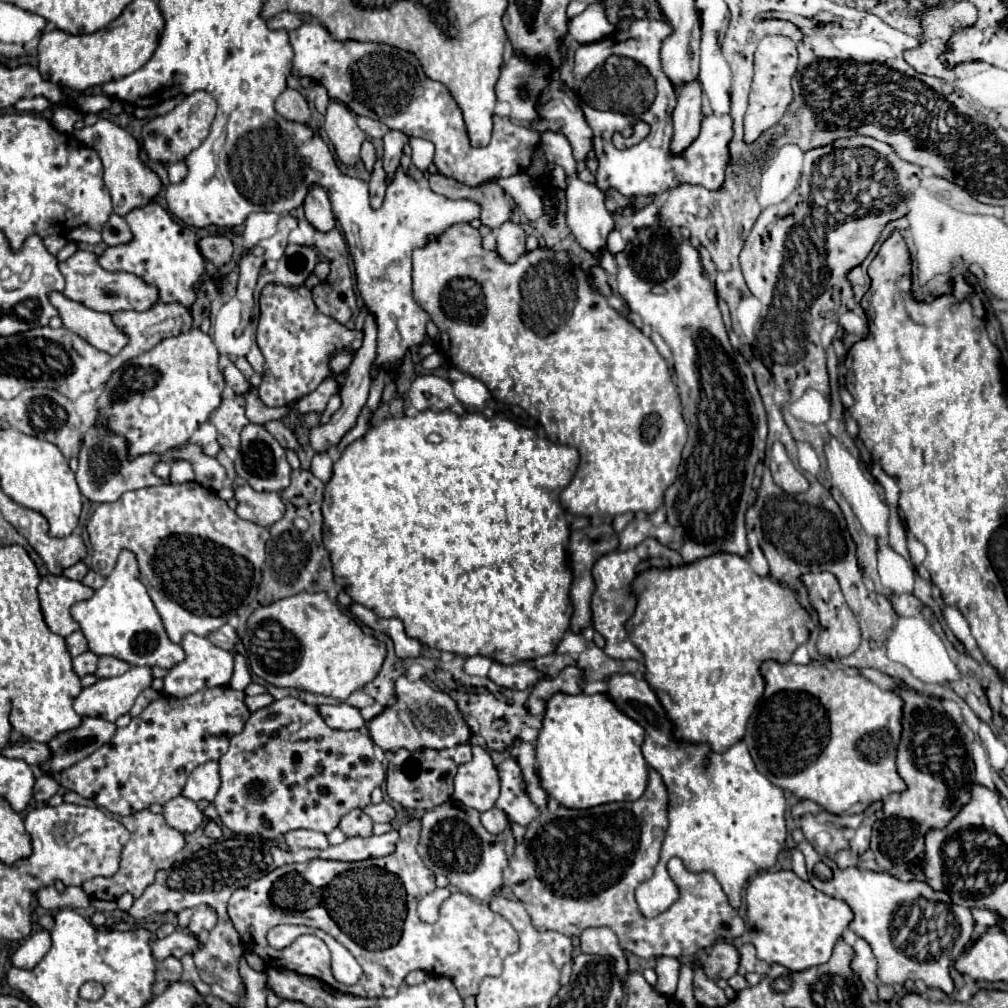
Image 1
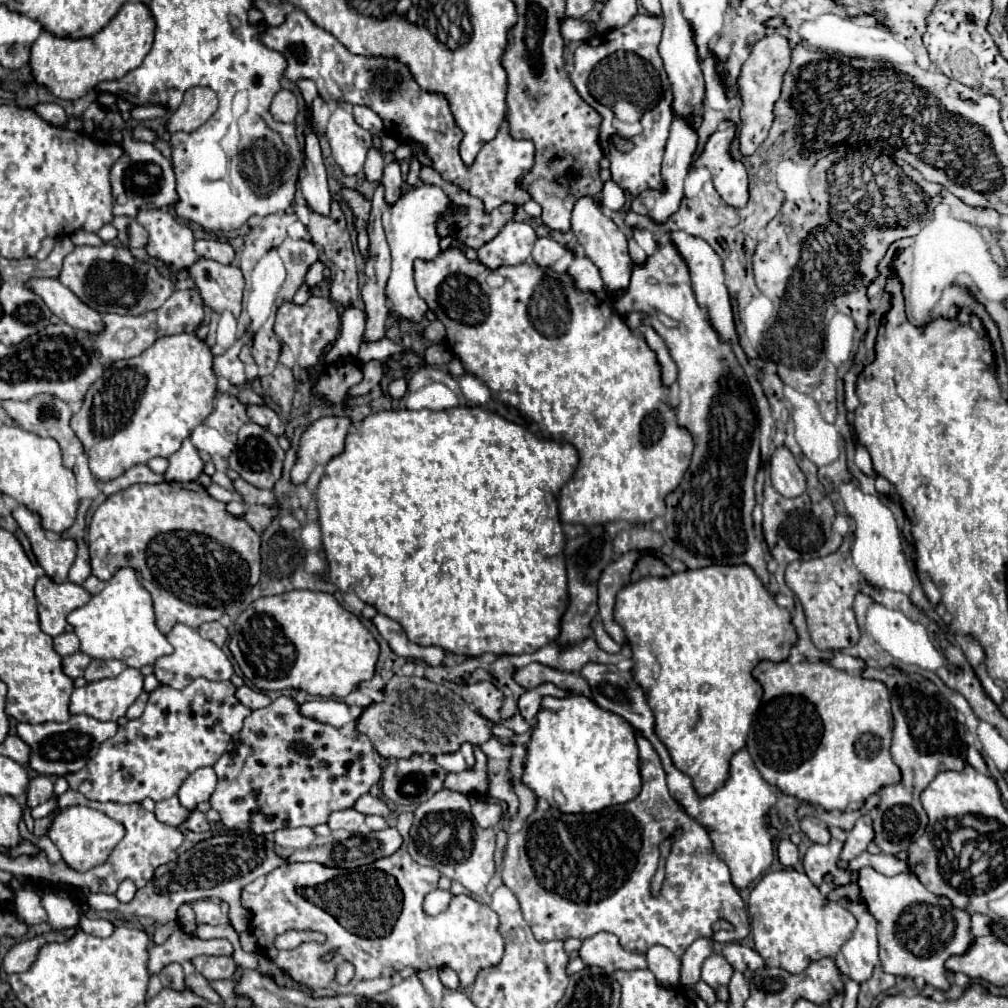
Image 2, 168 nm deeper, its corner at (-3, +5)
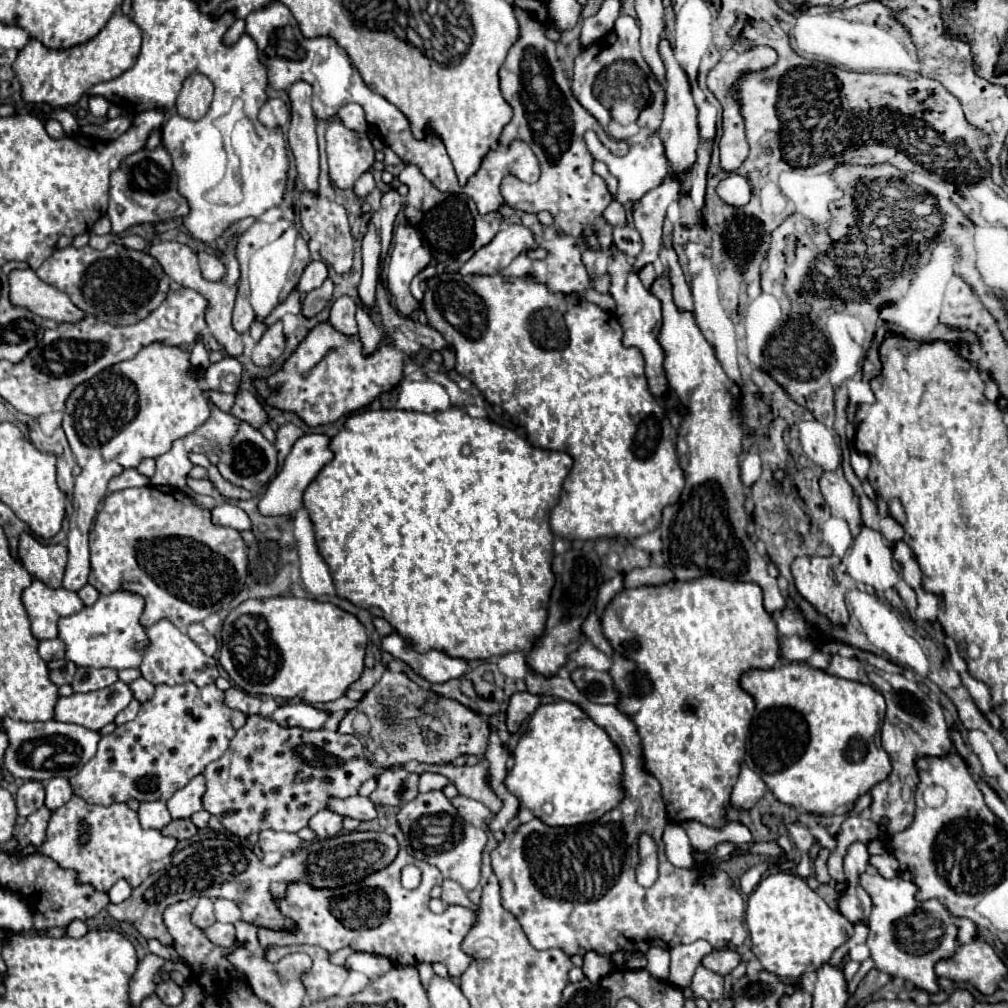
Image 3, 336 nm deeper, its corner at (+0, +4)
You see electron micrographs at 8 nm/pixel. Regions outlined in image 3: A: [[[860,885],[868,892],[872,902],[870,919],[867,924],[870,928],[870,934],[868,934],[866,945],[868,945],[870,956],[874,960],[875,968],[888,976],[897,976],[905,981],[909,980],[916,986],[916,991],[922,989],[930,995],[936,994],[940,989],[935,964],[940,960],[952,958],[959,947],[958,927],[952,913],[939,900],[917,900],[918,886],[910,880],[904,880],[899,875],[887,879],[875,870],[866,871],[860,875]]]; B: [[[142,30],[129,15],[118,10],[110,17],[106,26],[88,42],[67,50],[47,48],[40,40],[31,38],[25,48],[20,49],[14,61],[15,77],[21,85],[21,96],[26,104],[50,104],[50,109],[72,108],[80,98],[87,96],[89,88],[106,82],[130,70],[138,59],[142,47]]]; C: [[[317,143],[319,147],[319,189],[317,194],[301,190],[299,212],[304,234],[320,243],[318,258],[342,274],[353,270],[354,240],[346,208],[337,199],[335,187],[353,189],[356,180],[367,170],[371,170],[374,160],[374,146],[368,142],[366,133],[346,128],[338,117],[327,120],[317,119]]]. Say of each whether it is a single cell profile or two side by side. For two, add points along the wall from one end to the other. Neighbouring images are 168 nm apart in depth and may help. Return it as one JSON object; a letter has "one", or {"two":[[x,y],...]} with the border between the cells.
{"A":"one","B":"one","C":{"two":[[328,122],[324,130],[326,163],[328,177],[335,186]]}}

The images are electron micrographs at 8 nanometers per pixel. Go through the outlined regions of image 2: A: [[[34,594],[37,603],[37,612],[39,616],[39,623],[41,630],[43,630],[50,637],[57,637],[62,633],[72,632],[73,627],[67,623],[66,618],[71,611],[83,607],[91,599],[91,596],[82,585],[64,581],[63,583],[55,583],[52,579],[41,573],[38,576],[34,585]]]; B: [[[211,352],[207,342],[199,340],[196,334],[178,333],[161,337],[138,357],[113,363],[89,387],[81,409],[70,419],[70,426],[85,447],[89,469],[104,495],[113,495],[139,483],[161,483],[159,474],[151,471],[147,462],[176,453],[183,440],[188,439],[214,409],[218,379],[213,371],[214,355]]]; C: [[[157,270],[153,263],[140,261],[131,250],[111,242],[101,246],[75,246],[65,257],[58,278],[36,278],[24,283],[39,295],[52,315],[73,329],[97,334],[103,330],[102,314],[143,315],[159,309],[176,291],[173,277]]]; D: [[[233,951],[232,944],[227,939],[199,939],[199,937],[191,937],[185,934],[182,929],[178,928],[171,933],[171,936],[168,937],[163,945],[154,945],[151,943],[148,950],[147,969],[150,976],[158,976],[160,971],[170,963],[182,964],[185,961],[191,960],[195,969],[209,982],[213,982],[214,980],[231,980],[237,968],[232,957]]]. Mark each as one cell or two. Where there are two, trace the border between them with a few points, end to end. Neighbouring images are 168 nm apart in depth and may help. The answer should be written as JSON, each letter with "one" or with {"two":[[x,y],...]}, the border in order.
{"A":"one","B":{"two":[[145,464],[133,464],[115,478],[106,481],[99,480],[97,482]]},"C":{"two":[[58,278],[60,282],[72,290],[88,306],[101,314]]},"D":{"two":[[231,956],[198,954],[189,959]]}}

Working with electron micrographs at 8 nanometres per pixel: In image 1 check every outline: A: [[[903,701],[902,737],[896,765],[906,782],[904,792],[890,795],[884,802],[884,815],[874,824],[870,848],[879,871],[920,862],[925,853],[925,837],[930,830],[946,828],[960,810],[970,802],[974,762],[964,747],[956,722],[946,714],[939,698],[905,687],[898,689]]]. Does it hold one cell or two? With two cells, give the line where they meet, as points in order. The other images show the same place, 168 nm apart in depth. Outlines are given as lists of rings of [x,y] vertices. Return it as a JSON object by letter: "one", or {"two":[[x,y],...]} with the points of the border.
{"A":"one"}

